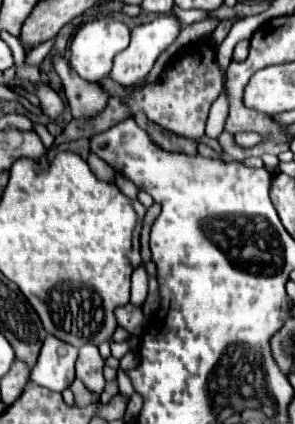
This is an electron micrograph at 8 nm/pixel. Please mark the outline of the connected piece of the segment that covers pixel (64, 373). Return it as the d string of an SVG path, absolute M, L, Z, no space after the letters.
M47 335L39 359L33 367L33 383L57 393L65 391L75 379L75 359L77 349L73 345Z

